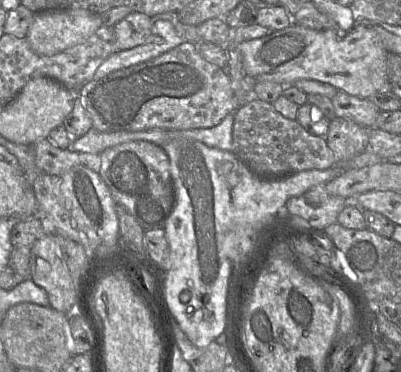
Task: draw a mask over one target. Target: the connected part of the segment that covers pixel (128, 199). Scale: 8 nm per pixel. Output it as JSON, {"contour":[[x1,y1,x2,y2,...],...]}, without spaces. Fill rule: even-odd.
{"contour":[[136,140,105,149,100,153,99,175,114,200,123,206,144,231,164,229,175,203,168,155,161,146]]}

